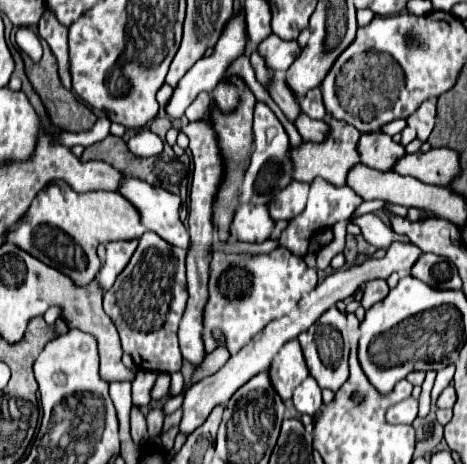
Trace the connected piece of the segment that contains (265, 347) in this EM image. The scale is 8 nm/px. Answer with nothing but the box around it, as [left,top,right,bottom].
[179,243,421,433]

